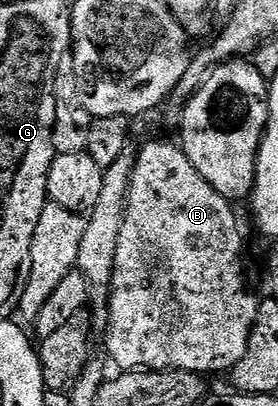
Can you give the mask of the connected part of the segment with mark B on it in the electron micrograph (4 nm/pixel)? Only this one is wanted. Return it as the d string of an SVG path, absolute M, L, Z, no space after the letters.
M150 142L143 150L137 151L138 159L132 172L130 191L126 197L126 215L124 216L124 228L120 228L120 244L116 244L116 268L114 279L110 285L110 325L105 327L106 350L110 358L122 372L131 370L187 370L193 374L211 376L233 370L234 366L244 356L248 348L250 333L256 320L256 312L260 301L259 295L254 295L246 287L246 262L242 259L242 249L246 242L242 239L242 226L234 215L231 199L220 196L200 172L188 160L188 156L182 151L181 145L170 142Z

